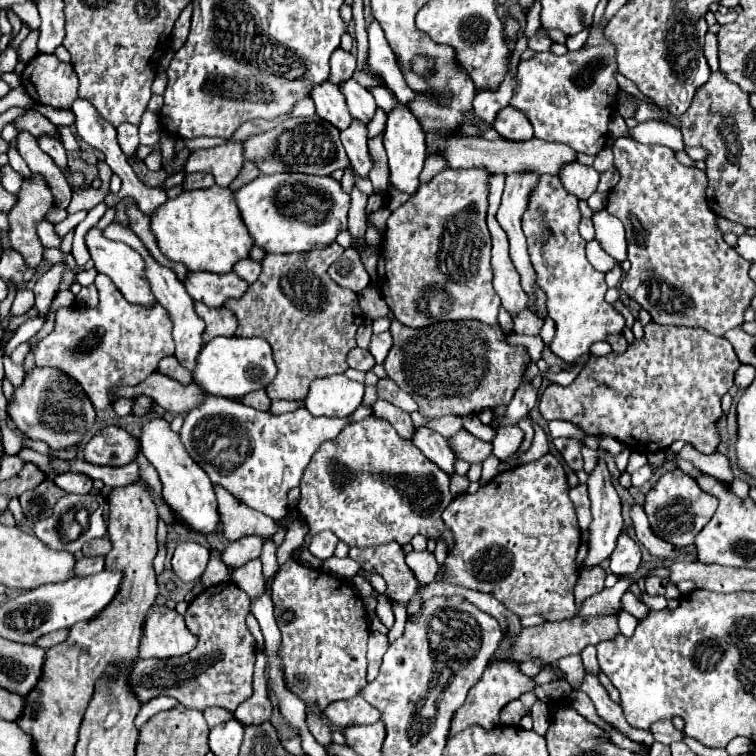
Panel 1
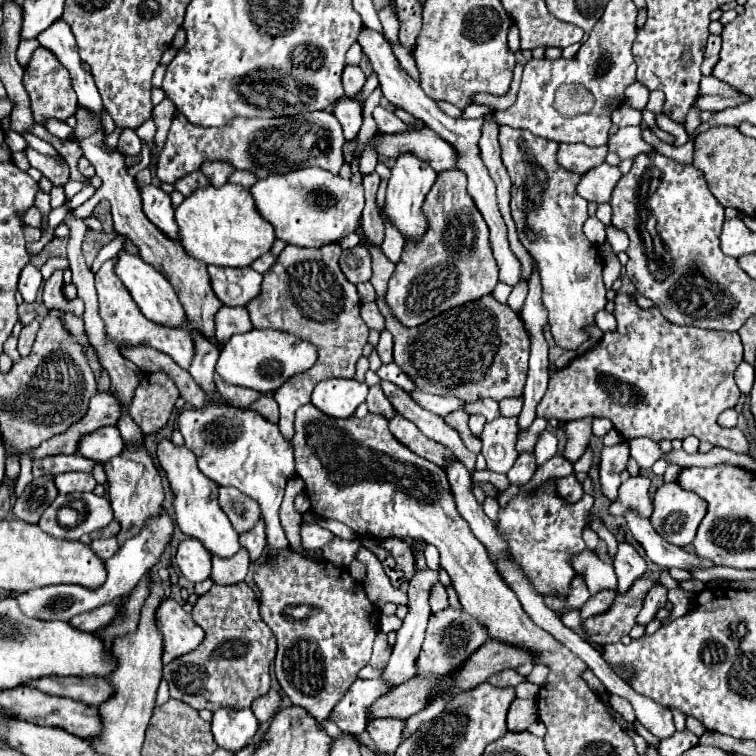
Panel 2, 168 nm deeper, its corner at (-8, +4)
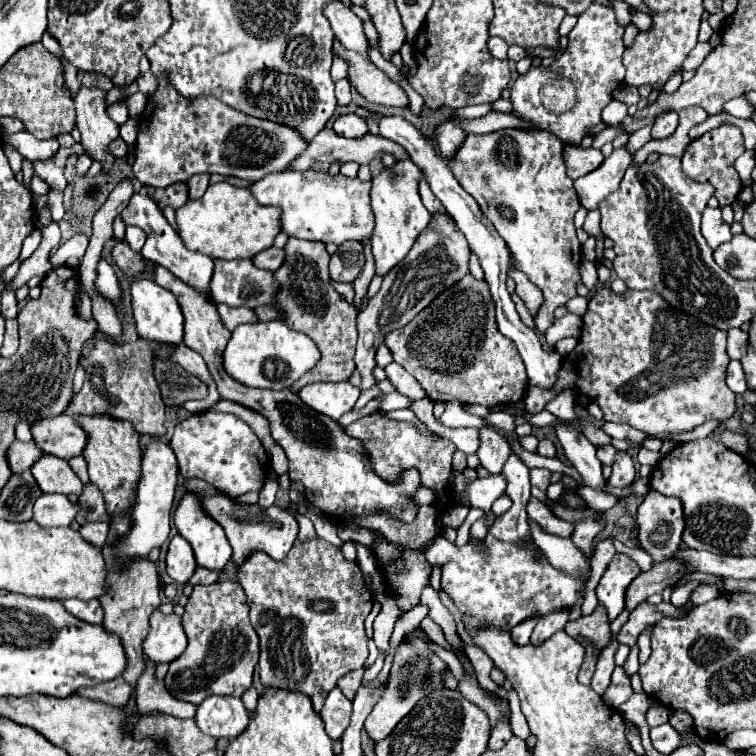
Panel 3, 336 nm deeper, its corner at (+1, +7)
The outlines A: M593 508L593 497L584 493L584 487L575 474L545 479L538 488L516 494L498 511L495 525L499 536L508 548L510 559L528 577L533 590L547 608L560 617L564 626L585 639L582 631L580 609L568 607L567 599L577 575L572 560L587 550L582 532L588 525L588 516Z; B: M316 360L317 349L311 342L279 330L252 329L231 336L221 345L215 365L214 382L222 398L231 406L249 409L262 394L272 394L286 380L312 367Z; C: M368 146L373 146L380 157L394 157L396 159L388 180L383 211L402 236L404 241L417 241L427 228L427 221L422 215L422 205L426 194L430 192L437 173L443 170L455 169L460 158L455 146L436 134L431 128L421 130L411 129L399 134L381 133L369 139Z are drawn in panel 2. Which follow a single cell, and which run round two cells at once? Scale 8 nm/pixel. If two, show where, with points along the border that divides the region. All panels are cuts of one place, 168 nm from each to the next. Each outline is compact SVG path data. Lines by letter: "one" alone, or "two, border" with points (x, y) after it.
A: two, border (557, 478), (556, 488), (568, 501), (574, 502), (585, 493)
B: two, border (215, 375), (228, 384), (257, 389), (262, 393)
C: two, border (396, 158), (400, 153), (413, 153), (423, 159), (436, 173)

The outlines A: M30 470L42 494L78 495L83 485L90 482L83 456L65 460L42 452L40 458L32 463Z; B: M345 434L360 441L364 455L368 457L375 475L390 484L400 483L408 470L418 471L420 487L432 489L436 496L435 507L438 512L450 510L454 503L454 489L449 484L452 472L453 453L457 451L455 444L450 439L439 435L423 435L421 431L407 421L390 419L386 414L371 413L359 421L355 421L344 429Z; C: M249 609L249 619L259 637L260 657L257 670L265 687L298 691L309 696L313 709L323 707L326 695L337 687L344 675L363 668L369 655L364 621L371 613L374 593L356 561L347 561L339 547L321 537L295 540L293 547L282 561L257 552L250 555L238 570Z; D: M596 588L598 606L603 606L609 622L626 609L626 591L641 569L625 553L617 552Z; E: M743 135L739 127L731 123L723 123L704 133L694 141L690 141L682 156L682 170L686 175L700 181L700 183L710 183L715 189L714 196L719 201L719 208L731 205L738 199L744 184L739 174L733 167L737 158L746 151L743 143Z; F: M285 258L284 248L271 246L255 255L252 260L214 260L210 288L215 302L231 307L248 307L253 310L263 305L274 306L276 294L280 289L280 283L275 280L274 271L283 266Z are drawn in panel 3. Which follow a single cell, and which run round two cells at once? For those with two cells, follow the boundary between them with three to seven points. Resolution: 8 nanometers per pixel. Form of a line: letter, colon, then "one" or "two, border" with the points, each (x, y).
A: two, border (68, 460), (70, 468), (83, 484)
B: one
C: one
D: one
E: one
F: two, border (252, 260), (259, 268), (273, 272)

